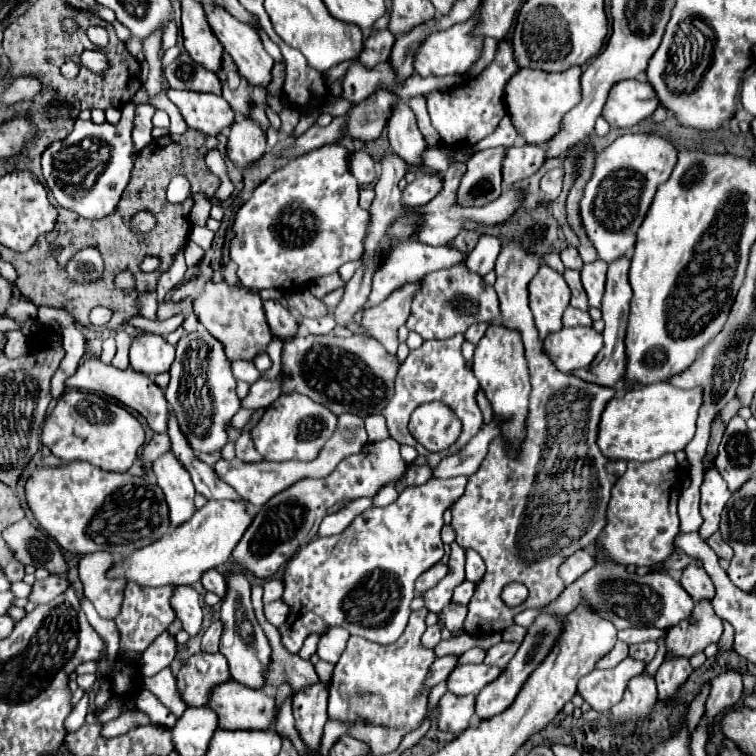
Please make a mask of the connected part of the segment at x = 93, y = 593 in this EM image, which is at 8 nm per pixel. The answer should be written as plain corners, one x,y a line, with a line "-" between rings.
90,553
78,561
84,597
96,607
102,619
114,619
122,605
124,585
122,579
108,579
106,571
114,565
116,557
110,553

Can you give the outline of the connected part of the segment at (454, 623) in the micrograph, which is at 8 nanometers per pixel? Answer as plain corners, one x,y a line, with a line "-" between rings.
450,601
450,603
438,613
438,617
444,621
446,629
448,629
452,635
460,635
460,633
464,633
462,625
464,625
467,611
467,607
460,605
460,603

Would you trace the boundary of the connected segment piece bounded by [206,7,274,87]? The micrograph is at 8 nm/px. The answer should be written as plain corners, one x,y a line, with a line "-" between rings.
212,7
206,11
206,19
208,19
208,25
212,27
214,35
218,37
218,41
222,43
224,51
228,51
238,67
238,71
252,83
252,85
262,85
266,87
272,79
270,71
272,71
272,65
274,65
274,59
266,53
258,33
248,25
248,23
242,23
238,21
236,17
232,17
224,7

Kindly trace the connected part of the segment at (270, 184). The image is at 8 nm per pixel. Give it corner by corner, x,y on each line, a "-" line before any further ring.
340,143
304,153
264,179
254,189
250,201
238,209
232,225
234,239
230,239
230,257
238,265
238,279
244,287
278,291
306,289
310,281
336,273
344,263
362,257
370,215
358,205
358,185
348,171
348,155
350,149

